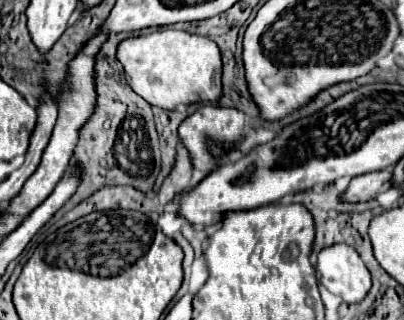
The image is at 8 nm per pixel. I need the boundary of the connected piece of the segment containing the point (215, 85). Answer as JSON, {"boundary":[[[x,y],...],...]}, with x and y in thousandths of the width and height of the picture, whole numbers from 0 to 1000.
{"boundary":[[[394,91],[304,122],[290,141],[290,184],[304,203],[319,272],[384,334],[428,341],[443,322],[527,322],[537,297],[547,297],[547,178],[537,141],[517,116],[443,91]]]}

